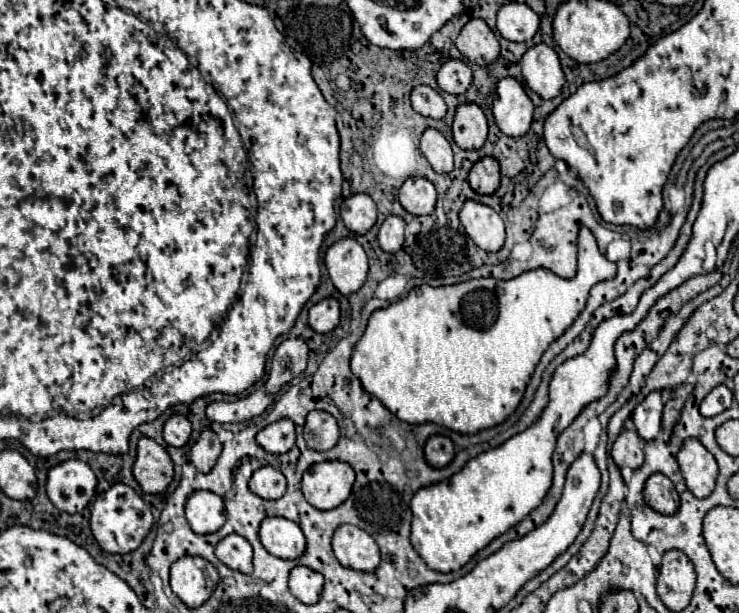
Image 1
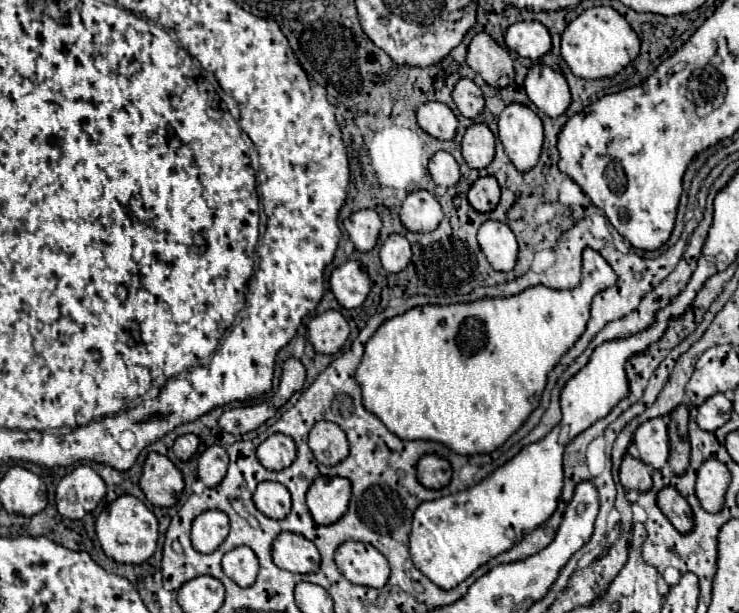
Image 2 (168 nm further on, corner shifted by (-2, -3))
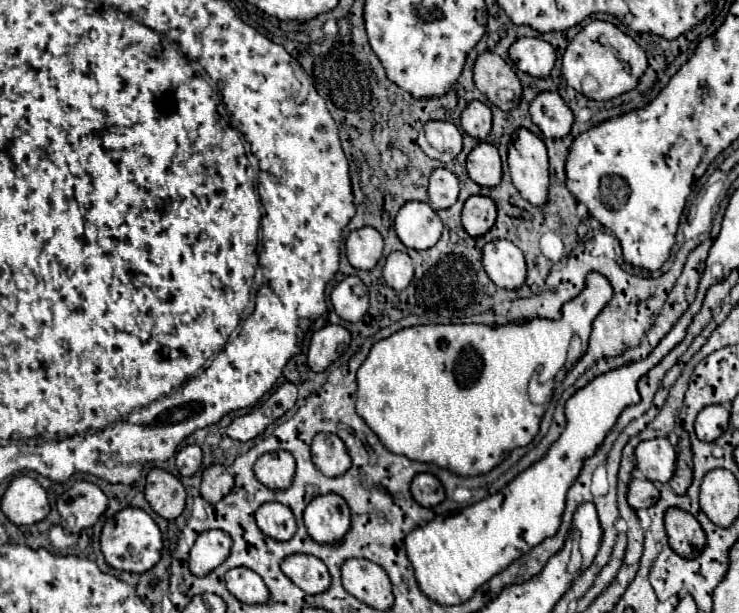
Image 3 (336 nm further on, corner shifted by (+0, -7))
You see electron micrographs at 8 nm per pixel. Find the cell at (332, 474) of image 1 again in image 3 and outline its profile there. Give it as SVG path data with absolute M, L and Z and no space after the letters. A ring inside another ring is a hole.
M335 492L313 498L303 518L311 538L321 544L335 544L349 530L349 506Z

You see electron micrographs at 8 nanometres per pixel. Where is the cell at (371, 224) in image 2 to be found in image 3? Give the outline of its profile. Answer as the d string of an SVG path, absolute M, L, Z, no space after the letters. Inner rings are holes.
M363 226L359 230L353 230L347 236L345 252L347 252L347 258L353 268L371 270L377 264L377 260L381 258L383 238L375 228Z

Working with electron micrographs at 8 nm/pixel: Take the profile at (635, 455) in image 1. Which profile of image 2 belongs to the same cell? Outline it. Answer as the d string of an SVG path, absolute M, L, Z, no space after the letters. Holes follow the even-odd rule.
M629 454L623 458L621 464L621 484L625 490L635 490L635 492L649 492L653 482L651 482L651 468L643 464L641 460L631 458Z

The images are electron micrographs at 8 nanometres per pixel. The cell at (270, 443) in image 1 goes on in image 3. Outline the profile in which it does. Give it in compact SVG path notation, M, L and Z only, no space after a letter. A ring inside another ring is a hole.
M285 450L267 452L255 462L257 480L271 490L287 488L291 484L293 474L295 474L295 460L291 452Z

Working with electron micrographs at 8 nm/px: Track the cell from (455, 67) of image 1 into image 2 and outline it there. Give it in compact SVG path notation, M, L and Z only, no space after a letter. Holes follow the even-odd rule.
M467 78L459 80L459 84L455 86L453 100L455 100L459 112L471 120L477 118L485 110L485 100L483 100L481 88L473 80L467 80Z

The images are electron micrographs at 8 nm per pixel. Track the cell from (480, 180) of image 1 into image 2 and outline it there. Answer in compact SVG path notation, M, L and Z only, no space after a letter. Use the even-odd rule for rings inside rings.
M493 176L479 178L471 188L469 188L469 204L477 212L491 212L499 204L499 184Z

